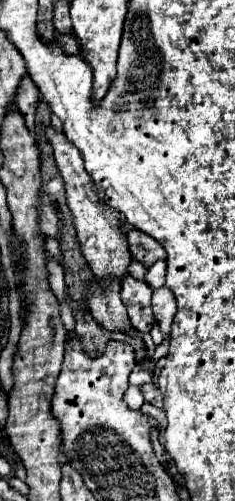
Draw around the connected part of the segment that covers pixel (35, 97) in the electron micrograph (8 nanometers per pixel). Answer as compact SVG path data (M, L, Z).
M26 73L18 85L18 93L16 93L16 103L18 103L18 109L20 113L24 115L26 119L26 125L28 129L34 133L34 115L36 115L36 105L40 103L40 91L38 87L34 85L34 81L30 79L30 75Z

